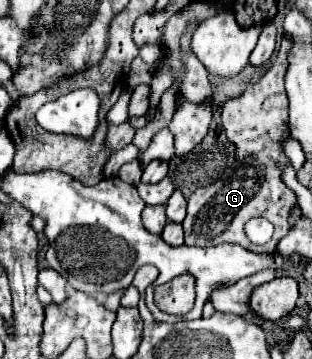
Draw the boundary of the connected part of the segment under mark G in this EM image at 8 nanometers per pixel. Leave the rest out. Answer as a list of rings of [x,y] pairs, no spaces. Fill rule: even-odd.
[[[284,33],[278,57],[276,57],[274,65],[268,69],[268,73],[258,83],[248,87],[240,97],[228,99],[224,103],[224,107],[222,107],[222,125],[224,125],[226,137],[236,145],[236,153],[242,153],[242,155],[236,155],[234,165],[230,167],[230,171],[224,171],[222,175],[218,175],[218,179],[214,179],[212,185],[200,187],[188,197],[188,215],[182,223],[184,233],[186,233],[186,245],[212,247],[212,245],[218,245],[218,243],[238,243],[238,245],[242,245],[250,251],[256,251],[256,253],[270,253],[270,251],[274,253],[278,241],[290,231],[288,217],[290,217],[292,207],[296,205],[296,193],[282,181],[282,171],[290,163],[290,159],[286,157],[286,153],[282,149],[282,139],[290,131],[288,129],[288,99],[286,99],[284,75],[286,75],[286,69],[288,69],[288,51],[290,51],[292,43],[294,43],[294,39],[288,33]],[[250,217],[264,217],[276,227],[276,233],[270,239],[270,243],[266,243],[266,245],[252,245],[250,243],[250,239],[244,233],[244,223]]]

